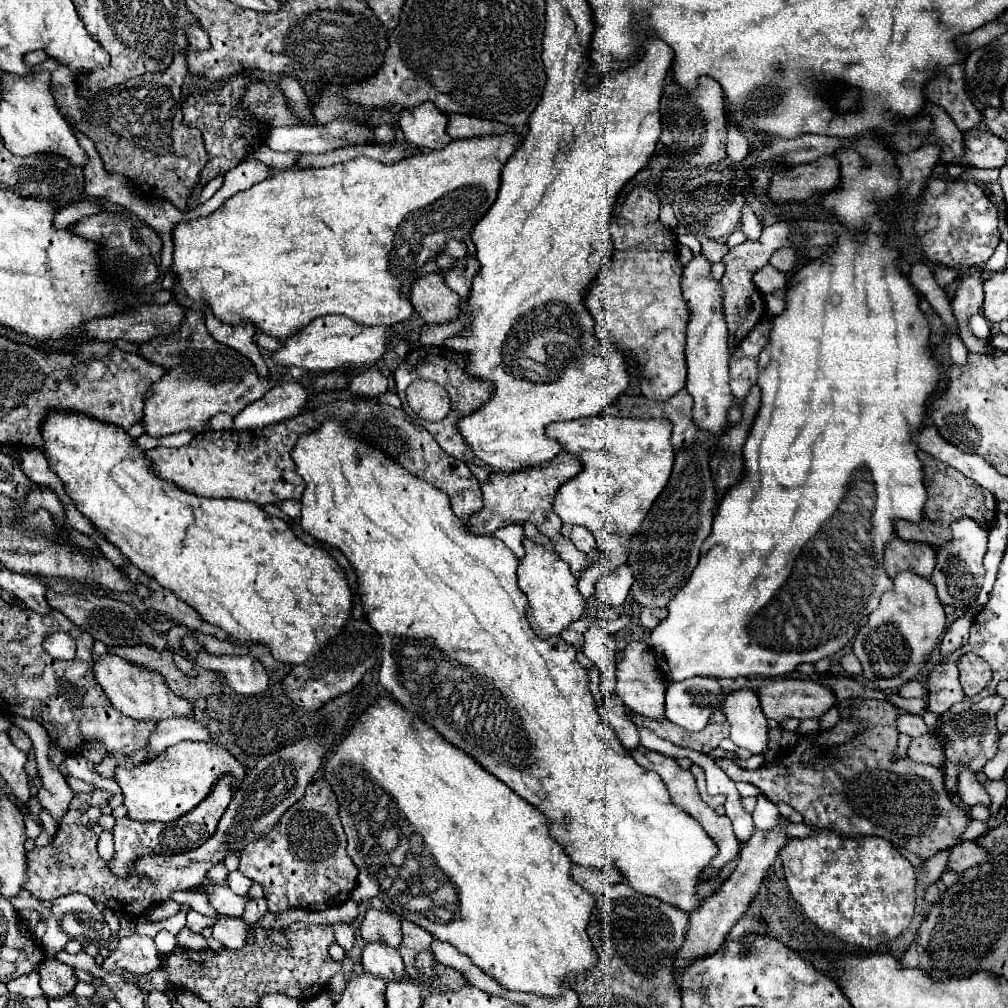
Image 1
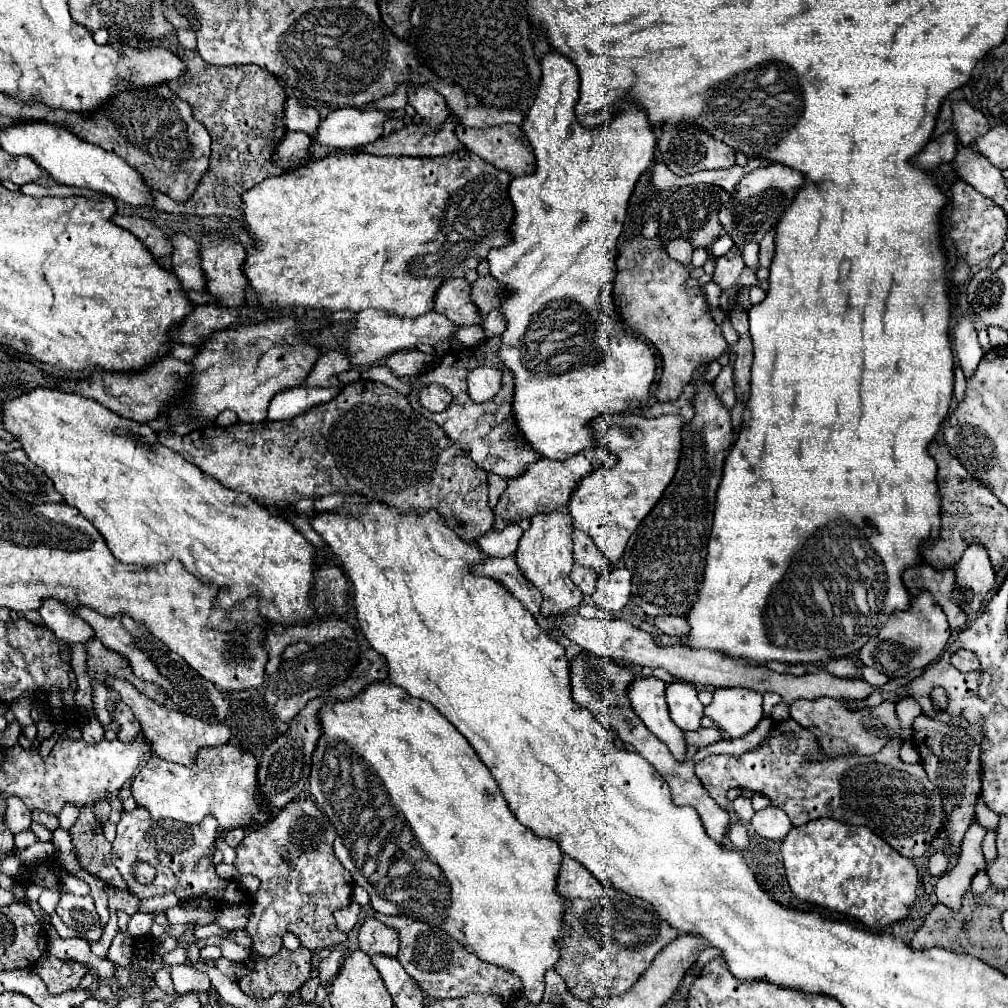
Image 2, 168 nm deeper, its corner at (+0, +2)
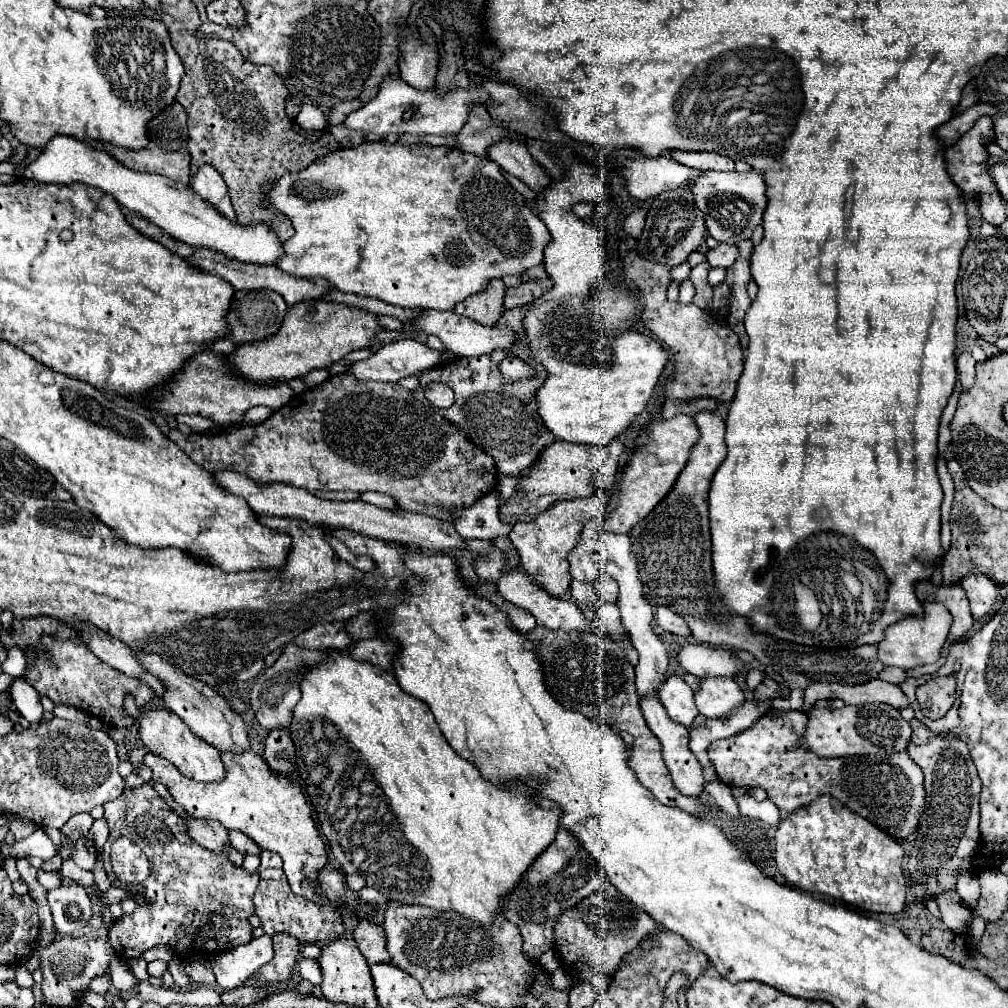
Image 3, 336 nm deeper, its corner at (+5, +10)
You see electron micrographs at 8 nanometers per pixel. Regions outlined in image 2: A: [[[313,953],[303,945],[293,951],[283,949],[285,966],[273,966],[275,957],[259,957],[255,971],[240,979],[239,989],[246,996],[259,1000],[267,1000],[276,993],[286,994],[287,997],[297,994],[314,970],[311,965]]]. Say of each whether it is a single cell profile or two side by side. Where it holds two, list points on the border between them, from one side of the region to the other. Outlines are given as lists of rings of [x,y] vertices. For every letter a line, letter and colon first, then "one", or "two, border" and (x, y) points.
A: one

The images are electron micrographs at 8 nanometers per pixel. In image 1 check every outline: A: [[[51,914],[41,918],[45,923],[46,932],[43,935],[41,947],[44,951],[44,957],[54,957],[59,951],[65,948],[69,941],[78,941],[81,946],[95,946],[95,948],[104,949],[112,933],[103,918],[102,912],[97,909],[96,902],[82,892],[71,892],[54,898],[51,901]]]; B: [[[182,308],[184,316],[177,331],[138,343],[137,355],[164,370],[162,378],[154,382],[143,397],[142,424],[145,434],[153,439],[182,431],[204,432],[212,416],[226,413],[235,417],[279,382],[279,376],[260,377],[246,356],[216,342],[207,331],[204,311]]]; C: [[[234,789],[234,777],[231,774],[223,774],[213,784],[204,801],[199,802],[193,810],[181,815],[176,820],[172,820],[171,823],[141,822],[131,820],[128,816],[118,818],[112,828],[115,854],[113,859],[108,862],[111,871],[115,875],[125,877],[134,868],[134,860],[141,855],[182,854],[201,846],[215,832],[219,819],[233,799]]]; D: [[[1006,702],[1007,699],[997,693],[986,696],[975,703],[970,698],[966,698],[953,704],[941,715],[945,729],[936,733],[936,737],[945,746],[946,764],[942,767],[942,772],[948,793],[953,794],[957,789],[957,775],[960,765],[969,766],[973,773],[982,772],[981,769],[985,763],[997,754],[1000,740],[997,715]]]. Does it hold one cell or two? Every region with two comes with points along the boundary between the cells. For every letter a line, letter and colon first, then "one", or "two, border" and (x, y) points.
A: one
B: one
C: one
D: one

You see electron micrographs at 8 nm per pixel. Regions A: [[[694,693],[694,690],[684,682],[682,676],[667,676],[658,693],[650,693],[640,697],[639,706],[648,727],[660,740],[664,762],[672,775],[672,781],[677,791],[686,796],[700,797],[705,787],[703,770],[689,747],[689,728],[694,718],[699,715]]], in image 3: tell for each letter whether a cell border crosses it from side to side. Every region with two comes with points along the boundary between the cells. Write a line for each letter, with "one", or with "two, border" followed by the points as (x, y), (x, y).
A: two, border (657, 693), (657, 698), (666, 714), (688, 729)

